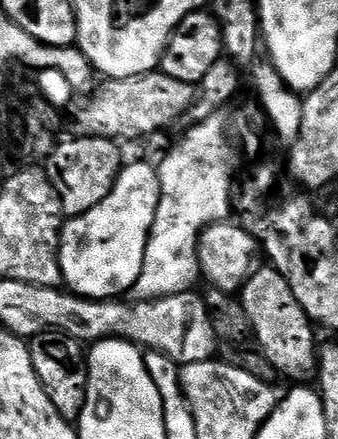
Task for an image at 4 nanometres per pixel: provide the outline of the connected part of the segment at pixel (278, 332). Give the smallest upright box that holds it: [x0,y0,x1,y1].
[241,266,320,382]

